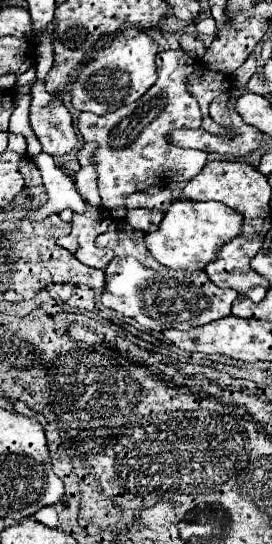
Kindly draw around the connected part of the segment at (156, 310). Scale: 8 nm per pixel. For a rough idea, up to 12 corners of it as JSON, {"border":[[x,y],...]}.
{"border":[[113,221],[101,303],[151,331],[231,315],[233,289],[165,269]]}

